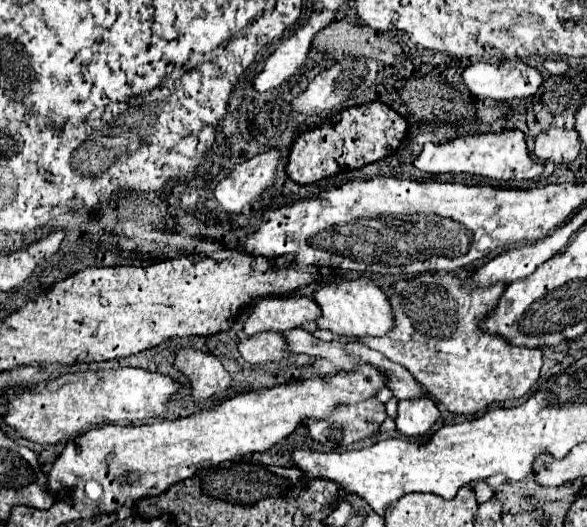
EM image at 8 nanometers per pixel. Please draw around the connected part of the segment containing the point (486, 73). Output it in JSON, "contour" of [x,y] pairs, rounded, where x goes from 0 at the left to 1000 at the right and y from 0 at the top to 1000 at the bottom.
{"contour":[[[872,114],[852,123],[804,120],[790,131],[787,154],[804,180],[831,184],[845,192],[896,188],[910,180],[923,157],[913,131],[886,114]]]}

